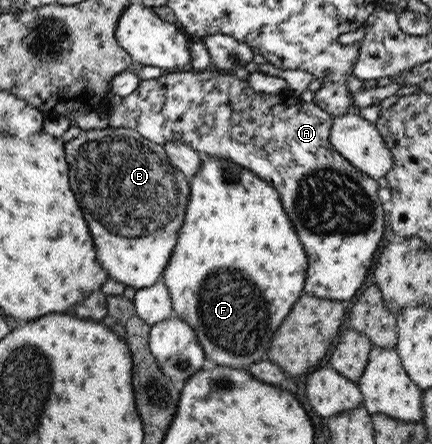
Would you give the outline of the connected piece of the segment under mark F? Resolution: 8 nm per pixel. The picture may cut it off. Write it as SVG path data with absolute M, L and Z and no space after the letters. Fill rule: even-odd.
M203 156L201 159L198 171L189 179L188 201L186 202L183 220L176 232L175 246L171 250L170 257L159 280L167 288L173 315L191 327L205 357L211 358L219 366L239 368L239 366L247 366L247 364L251 364L263 356L275 328L287 316L287 312L291 310L291 304L295 304L295 300L304 294L303 281L305 280L307 257L295 234L295 229L291 226L290 220L287 218L281 202L279 202L278 192L272 186L256 177L250 170L241 168L238 164L223 157Z

